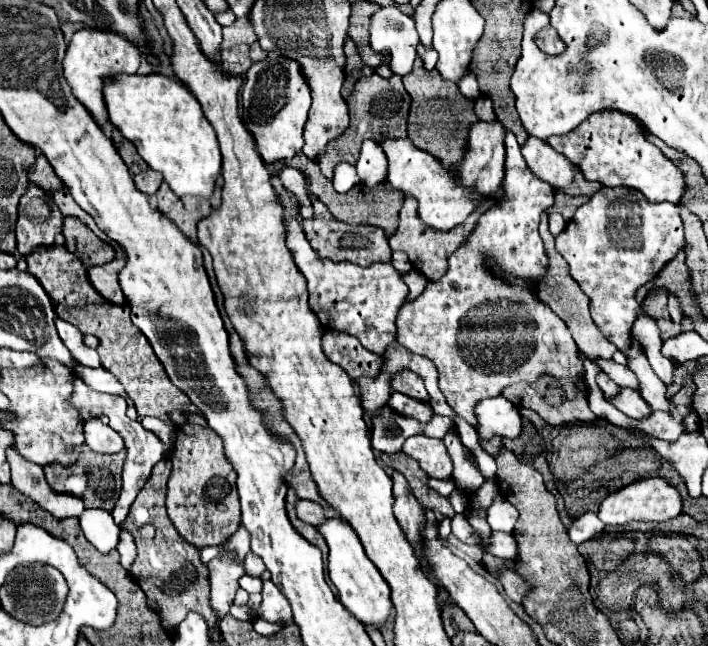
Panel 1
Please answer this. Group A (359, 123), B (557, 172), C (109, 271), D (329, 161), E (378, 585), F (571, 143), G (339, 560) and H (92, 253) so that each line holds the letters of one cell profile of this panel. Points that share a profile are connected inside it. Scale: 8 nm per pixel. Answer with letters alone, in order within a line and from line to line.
A D
B
C
E G
F
H

